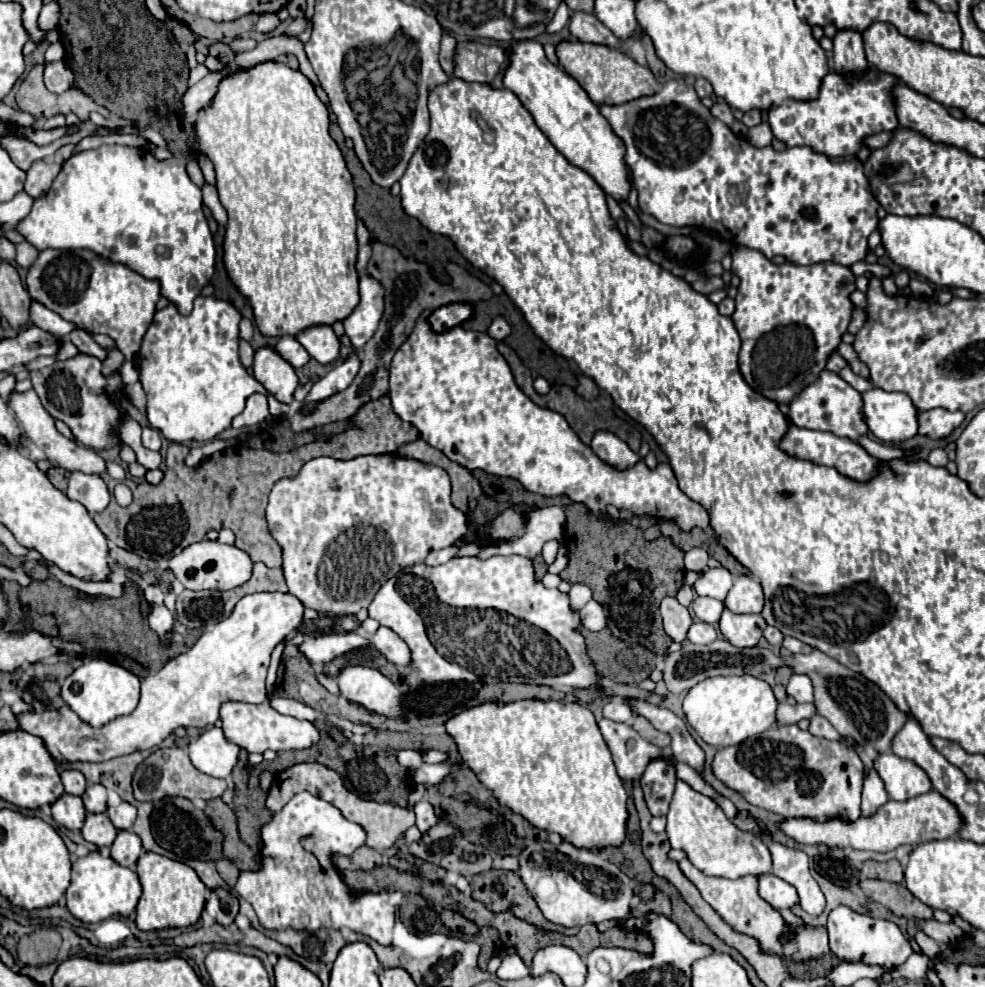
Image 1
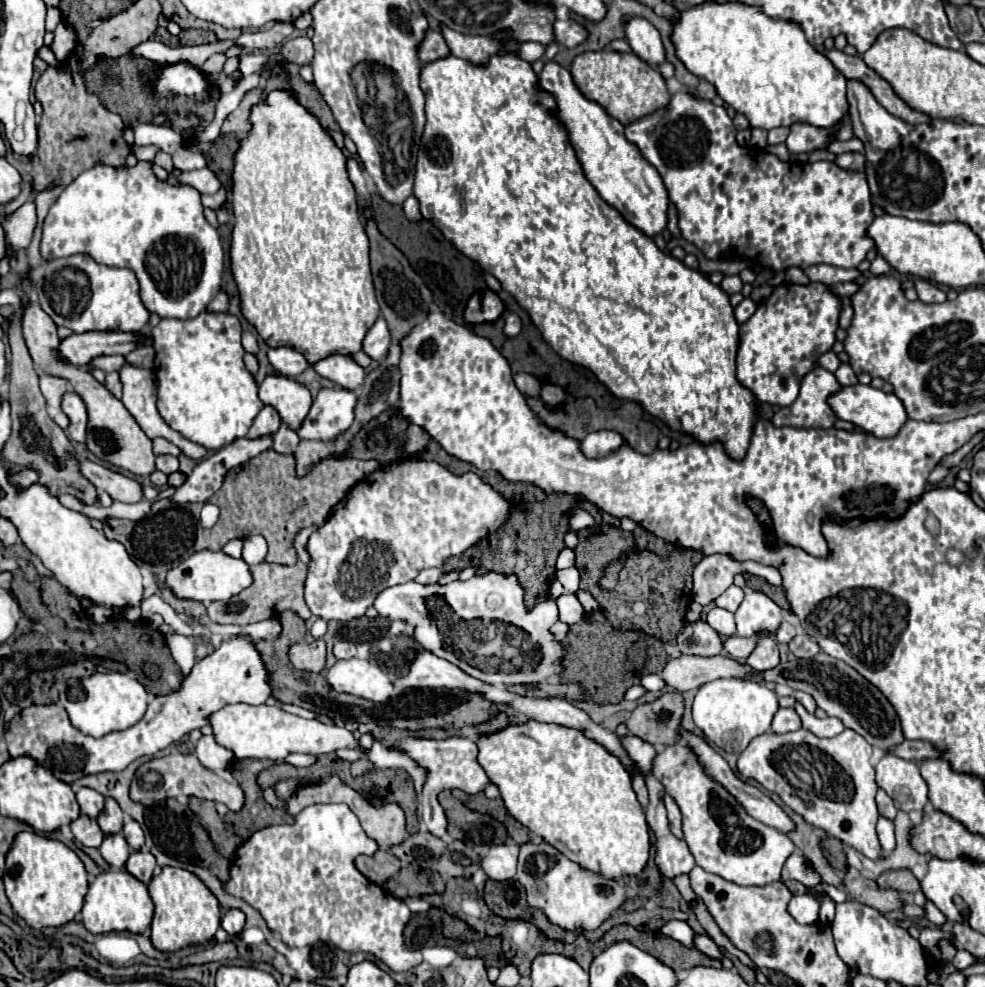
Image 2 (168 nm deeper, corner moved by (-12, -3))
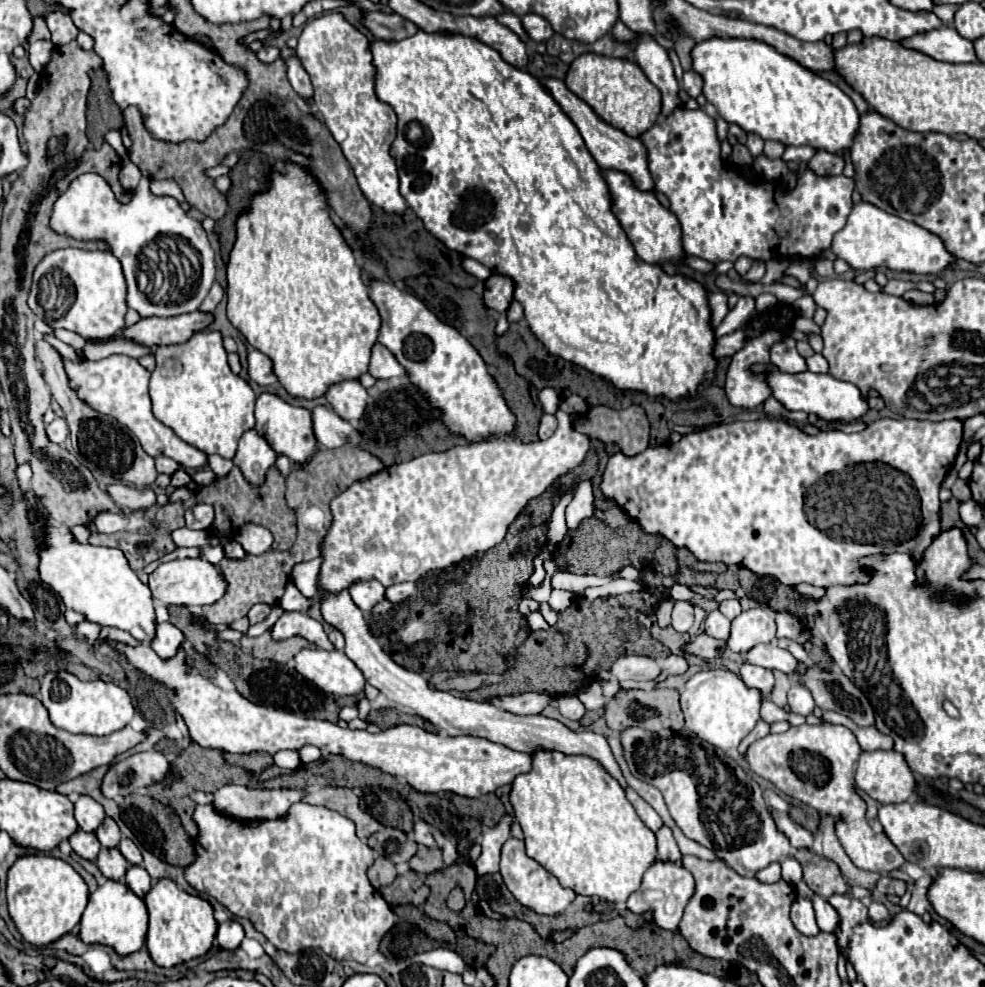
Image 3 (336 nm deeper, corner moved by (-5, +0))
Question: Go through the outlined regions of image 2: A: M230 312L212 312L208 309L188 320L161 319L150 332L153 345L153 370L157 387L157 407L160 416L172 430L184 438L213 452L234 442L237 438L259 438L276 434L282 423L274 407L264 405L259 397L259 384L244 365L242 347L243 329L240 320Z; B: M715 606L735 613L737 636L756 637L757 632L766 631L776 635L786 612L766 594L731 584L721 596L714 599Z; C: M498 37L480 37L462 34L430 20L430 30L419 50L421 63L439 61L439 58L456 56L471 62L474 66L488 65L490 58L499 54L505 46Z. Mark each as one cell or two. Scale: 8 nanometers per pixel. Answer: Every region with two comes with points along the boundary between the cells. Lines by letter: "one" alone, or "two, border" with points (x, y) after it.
A: two, border (264, 405), (253, 418), (246, 432), (247, 436)
B: two, border (743, 588), (743, 597), (735, 612)
C: two, border (443, 26), (441, 33), (451, 55)

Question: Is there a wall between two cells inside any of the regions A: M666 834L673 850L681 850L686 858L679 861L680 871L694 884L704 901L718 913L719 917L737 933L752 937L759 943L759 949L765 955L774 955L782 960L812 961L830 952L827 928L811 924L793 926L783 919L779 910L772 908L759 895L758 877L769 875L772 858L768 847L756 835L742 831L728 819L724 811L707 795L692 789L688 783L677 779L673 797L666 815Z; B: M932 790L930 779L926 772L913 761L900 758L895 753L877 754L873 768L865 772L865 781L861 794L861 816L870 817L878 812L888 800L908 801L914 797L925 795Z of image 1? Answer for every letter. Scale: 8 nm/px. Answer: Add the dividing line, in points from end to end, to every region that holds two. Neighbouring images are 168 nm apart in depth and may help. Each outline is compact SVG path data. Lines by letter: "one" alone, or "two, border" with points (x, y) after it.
A: two, border (686, 857), (698, 870), (711, 876), (737, 878), (739, 876), (752, 875), (757, 878)
B: two, border (874, 767), (882, 783), (888, 799)

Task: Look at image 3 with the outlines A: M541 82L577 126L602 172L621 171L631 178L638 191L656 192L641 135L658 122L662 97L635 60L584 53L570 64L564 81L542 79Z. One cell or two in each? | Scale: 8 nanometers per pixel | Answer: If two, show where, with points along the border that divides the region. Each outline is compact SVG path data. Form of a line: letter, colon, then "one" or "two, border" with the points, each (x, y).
A: two, border (564, 81), (564, 84), (575, 95), (586, 102), (606, 122), (626, 134), (640, 138)

